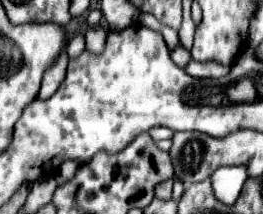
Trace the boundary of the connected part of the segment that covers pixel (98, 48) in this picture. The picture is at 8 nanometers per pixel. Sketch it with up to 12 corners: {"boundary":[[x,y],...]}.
{"boundary":[[89,27],[84,34],[86,49],[94,55],[104,51],[106,33]]}

